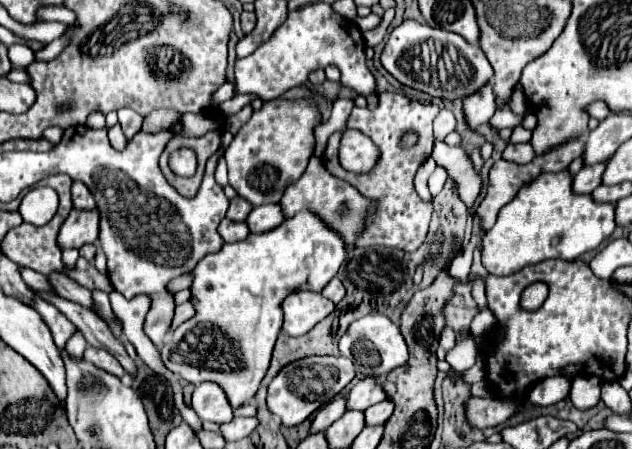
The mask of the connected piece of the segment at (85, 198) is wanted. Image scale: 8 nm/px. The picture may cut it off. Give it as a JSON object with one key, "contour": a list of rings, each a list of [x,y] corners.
{"contour":[[[79,181],[73,183],[71,197],[73,197],[73,207],[75,209],[85,209],[85,211],[95,209],[95,199],[93,199],[91,191],[83,183],[79,183]]]}

